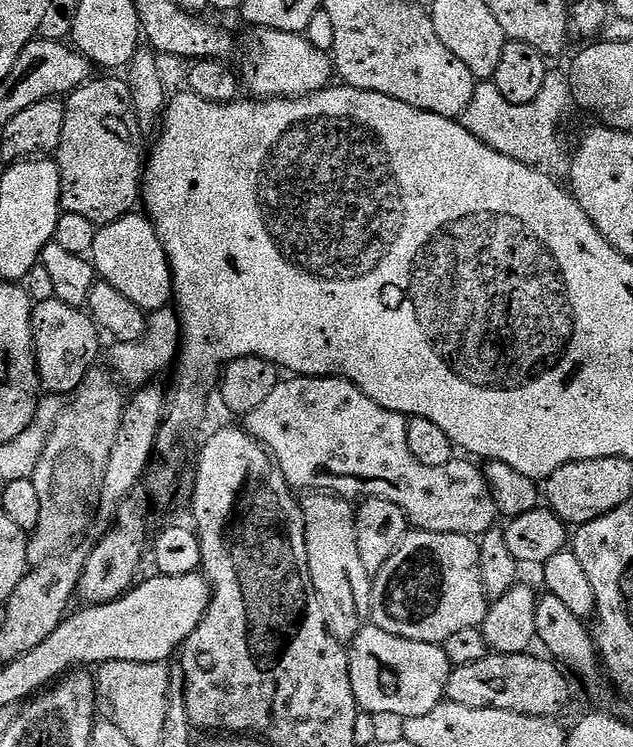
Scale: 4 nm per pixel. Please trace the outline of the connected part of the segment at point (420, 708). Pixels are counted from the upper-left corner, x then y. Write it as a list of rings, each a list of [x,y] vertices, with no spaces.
[[[365,626],[354,637],[348,648],[348,665],[350,666],[350,682],[354,690],[357,705],[365,713],[373,717],[400,716],[409,720],[422,714],[430,714],[434,706],[438,706],[445,699],[448,691],[448,679],[452,673],[452,663],[446,658],[443,647],[426,642],[410,642],[401,636],[386,634],[375,626]]]

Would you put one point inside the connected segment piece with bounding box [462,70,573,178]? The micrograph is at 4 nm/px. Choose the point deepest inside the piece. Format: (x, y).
(530, 133)

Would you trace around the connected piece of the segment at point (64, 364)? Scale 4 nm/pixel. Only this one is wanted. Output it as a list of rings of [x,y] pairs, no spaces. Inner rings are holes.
[[[58,299],[35,305],[32,310],[32,346],[36,350],[40,388],[52,396],[71,397],[97,363],[100,340],[102,333],[84,308],[66,306],[66,302]]]

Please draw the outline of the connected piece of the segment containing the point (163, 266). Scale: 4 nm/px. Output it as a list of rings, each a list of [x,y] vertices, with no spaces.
[[[129,214],[118,218],[118,222],[97,227],[90,263],[103,283],[114,286],[114,290],[126,294],[134,306],[151,314],[173,303],[172,267],[152,221],[147,215],[136,215]]]

